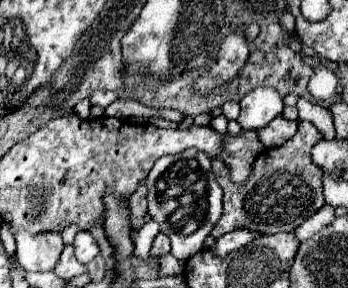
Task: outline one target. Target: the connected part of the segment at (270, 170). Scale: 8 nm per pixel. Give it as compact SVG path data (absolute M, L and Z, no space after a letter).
M308 120L298 124L298 131L284 146L264 150L252 164L248 182L234 184L230 180L230 170L224 164L218 164L218 158L212 160L212 170L218 178L218 184L224 190L224 208L222 216L210 232L212 238L218 238L226 232L246 228L250 232L276 234L276 232L294 232L300 224L306 222L318 208L324 206L322 196L322 172L312 162L311 150L322 134Z

